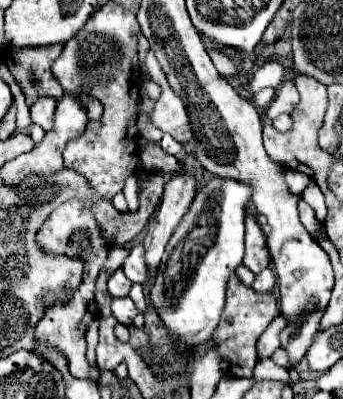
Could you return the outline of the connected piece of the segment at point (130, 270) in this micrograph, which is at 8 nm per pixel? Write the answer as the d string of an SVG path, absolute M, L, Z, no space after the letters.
M136 243L130 249L130 253L128 253L122 269L124 269L126 277L132 283L144 283L148 279L148 271L146 271L146 265L144 265L144 247L140 243Z

